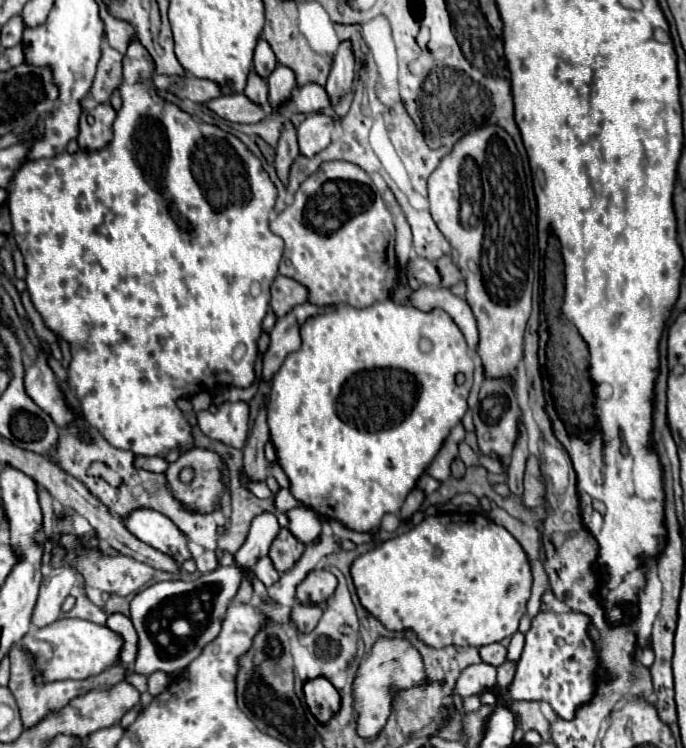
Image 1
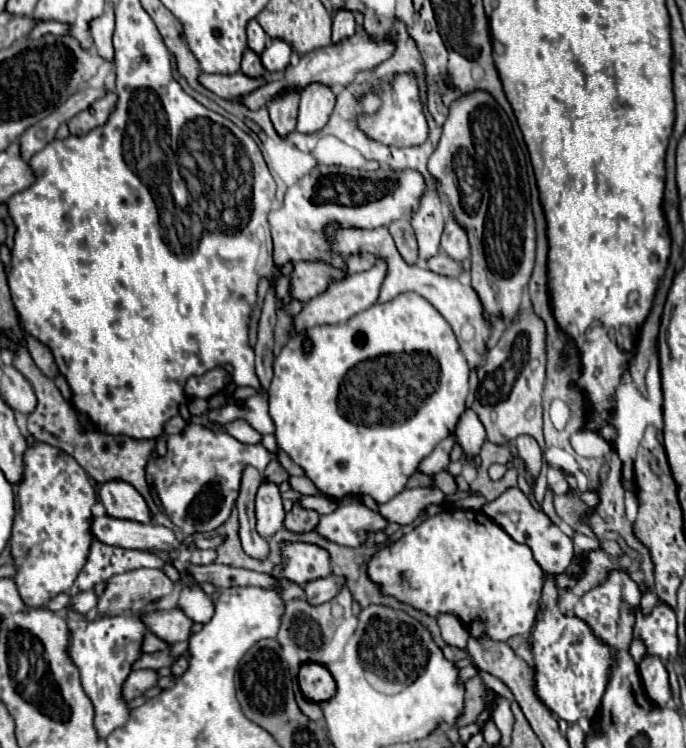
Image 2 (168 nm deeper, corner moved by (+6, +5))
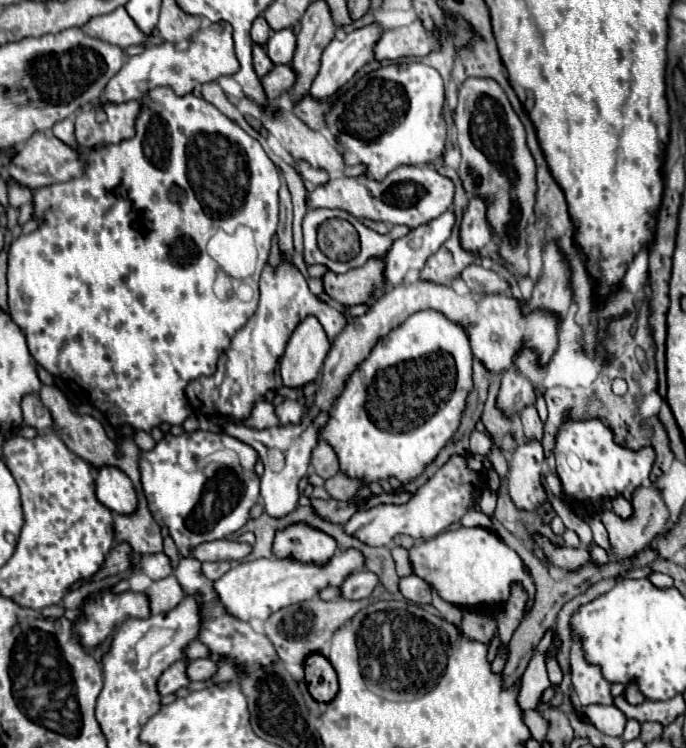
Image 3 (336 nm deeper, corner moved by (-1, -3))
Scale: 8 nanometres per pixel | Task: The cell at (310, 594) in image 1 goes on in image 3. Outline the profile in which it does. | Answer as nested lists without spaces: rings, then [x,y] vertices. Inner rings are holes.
[[[292,525],[274,539],[274,555],[278,559],[298,559],[300,563],[330,563],[336,555],[336,541],[326,533],[314,531],[306,525]]]

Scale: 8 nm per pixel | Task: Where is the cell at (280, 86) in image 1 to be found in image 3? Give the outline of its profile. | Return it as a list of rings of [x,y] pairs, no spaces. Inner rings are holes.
[[[290,29],[270,33],[270,39],[266,43],[266,53],[274,65],[290,63],[294,49],[296,49],[296,35]]]

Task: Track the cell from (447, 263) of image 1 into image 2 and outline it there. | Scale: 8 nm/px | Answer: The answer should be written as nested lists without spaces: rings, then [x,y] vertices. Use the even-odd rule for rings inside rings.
[[[449,217],[447,223],[445,223],[445,231],[443,231],[443,237],[441,237],[441,249],[449,257],[453,257],[455,261],[463,261],[463,259],[467,259],[471,255],[467,233],[455,221],[455,217]]]

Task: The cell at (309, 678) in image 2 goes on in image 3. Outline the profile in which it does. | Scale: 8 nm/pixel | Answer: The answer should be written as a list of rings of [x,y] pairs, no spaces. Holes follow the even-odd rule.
[[[318,653],[306,659],[306,683],[310,695],[320,703],[330,703],[338,693],[338,677],[330,661]]]

